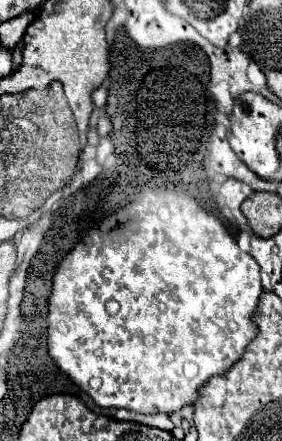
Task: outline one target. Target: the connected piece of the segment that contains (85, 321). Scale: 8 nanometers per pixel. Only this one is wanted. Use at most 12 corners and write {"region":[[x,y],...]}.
{"region":[[144,185],[56,267],[48,355],[170,415],[258,335],[256,259]]}

